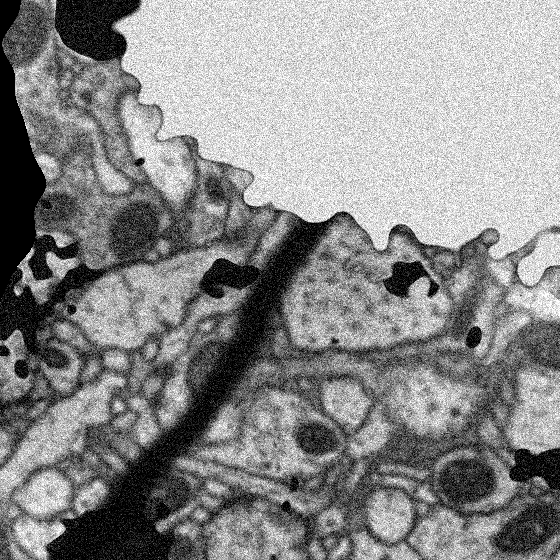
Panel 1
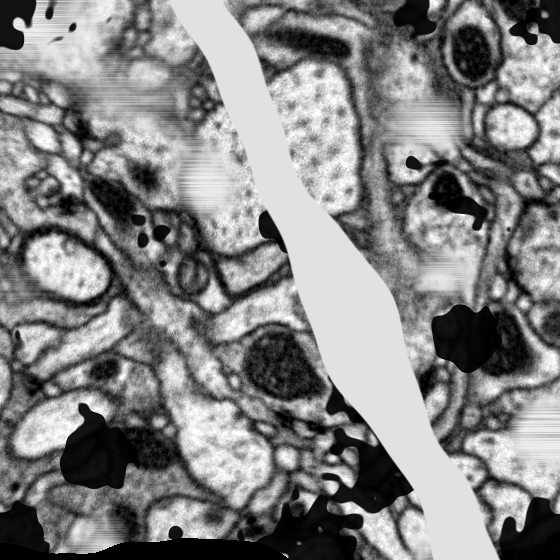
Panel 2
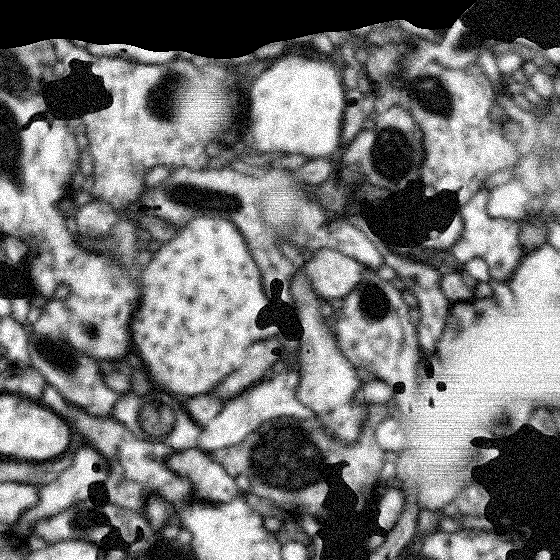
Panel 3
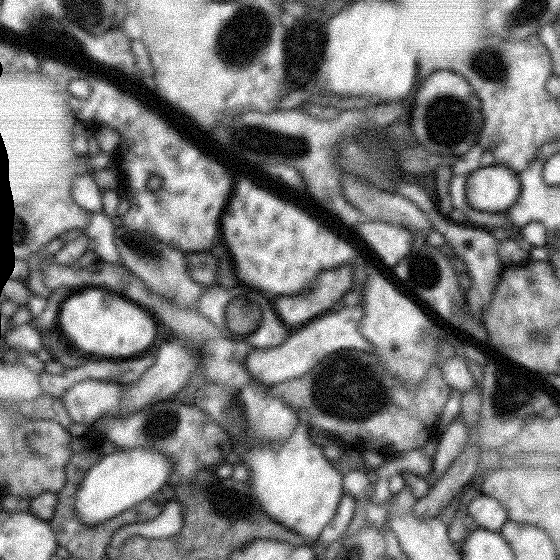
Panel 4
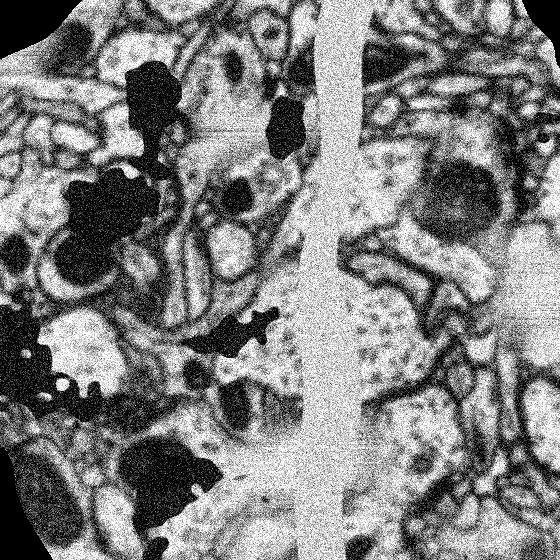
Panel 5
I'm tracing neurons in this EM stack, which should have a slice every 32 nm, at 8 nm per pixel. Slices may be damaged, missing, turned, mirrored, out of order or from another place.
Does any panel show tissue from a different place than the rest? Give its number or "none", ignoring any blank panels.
none

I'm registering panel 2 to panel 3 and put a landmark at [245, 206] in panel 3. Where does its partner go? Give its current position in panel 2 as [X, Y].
[354, 53]

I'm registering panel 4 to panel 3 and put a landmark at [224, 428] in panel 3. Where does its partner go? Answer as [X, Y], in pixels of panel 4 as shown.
[289, 358]

